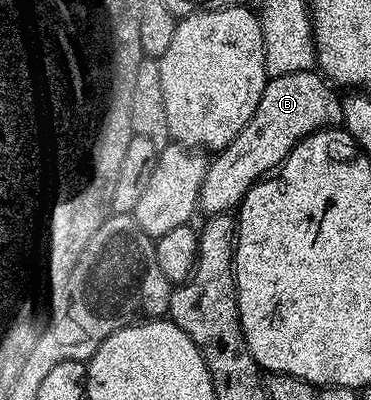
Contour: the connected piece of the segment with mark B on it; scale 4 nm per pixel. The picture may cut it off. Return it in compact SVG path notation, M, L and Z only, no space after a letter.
M304 70L303 72L291 72L291 76L279 76L278 78L269 78L263 88L263 96L251 116L251 120L231 140L231 144L216 155L217 158L208 163L205 167L205 179L201 185L201 196L199 199L199 210L205 216L225 216L230 212L236 211L241 205L241 201L247 196L247 192L262 178L272 175L274 171L284 162L286 156L290 154L309 134L316 130L333 128L342 121L341 103L342 99L337 98L338 91L320 73L313 70Z

